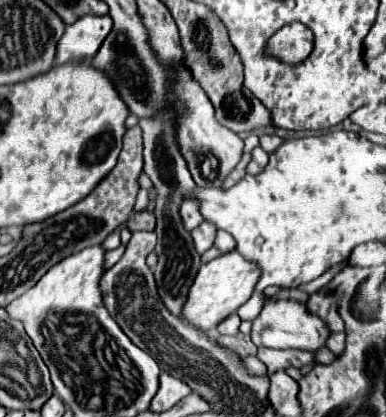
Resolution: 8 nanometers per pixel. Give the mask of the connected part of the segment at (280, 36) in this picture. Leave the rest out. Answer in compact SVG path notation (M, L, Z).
M304 24L280 28L266 44L266 54L286 64L298 64L312 52L312 32Z

